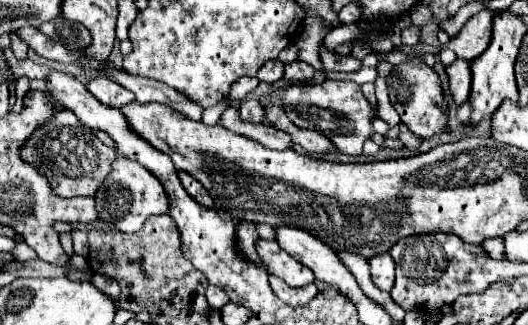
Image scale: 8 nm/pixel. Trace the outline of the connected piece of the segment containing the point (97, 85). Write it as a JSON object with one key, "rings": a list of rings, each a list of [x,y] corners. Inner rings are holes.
{"rings":[[[94,78],[86,88],[106,106],[122,108],[124,104],[134,102],[134,94],[118,82],[110,82],[110,78]]]}

